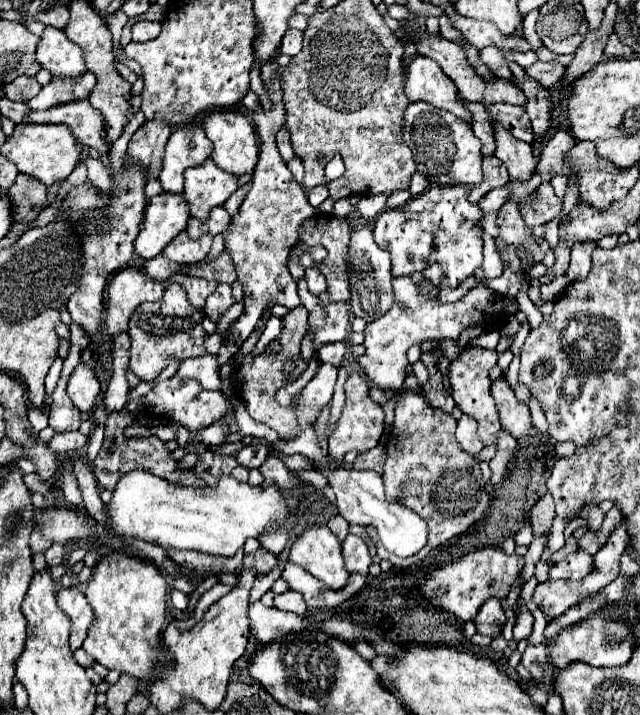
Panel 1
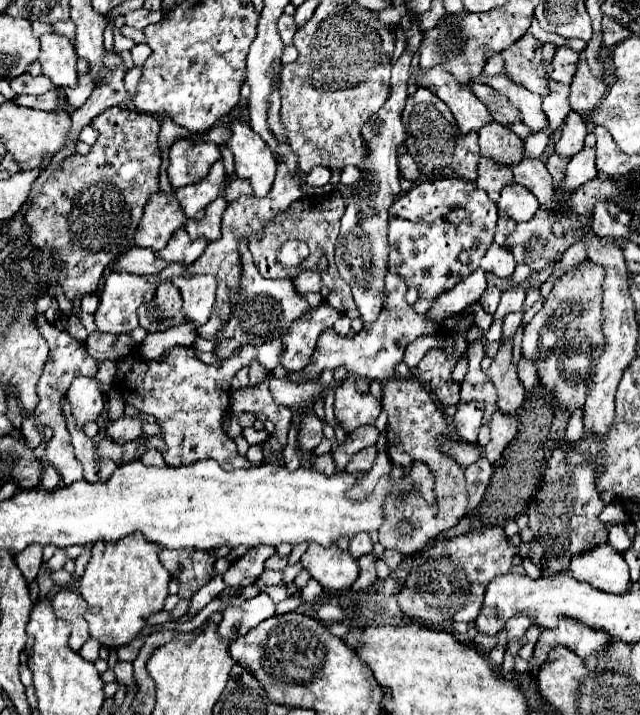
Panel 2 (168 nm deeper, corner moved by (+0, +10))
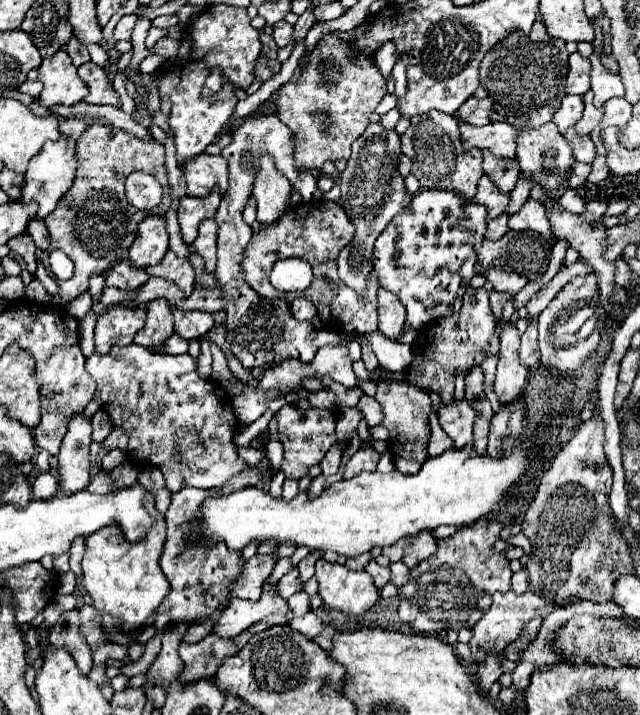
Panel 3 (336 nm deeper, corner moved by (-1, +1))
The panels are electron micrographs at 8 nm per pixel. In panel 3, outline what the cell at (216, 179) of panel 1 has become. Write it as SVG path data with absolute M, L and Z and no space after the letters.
M213 190L207 198L185 196L181 200L181 206L179 206L179 224L181 224L183 240L187 244L193 244L193 240L197 238L197 226L203 220L215 216L215 212L219 208L219 202L221 202L219 190Z

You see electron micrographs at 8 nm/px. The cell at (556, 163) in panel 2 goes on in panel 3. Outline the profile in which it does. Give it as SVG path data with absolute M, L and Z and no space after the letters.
M575 162L571 174L569 174L569 184L571 188L579 188L587 182L587 176L591 172L591 166L589 164L581 164L581 162Z

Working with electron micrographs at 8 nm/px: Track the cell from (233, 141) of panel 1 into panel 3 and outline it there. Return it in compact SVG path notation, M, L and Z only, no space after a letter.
M261 156L253 188L253 196L257 200L257 220L267 226L275 224L285 214L291 192L291 182L275 168L273 158Z

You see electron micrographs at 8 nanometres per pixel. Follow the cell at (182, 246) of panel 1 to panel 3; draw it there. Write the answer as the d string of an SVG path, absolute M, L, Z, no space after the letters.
M167 252L165 258L147 268L149 276L157 276L157 278L165 278L169 282L173 282L175 286L181 288L181 292L185 296L189 296L193 292L193 286L195 286L195 272L193 272L193 266L189 260L181 260L175 256L175 252Z

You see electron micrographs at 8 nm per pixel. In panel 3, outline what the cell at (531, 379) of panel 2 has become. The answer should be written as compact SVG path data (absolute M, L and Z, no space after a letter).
M527 316L527 330L521 336L521 362L527 368L539 366L539 346L537 346L537 318Z

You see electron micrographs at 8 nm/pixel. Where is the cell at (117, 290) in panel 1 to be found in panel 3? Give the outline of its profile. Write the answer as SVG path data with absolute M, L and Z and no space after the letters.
M113 306L95 324L95 352L109 354L113 346L127 346L133 342L137 330L145 322L143 308Z

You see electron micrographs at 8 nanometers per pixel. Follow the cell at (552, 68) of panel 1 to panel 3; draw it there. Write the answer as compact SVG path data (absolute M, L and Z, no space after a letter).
M579 52L571 54L565 92L567 94L585 94L589 90L589 72L591 72L591 62L587 58L583 58Z

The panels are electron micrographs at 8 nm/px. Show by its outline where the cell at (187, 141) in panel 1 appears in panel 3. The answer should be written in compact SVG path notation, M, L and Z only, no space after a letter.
M199 154L183 166L183 172L189 196L205 198L215 186L219 186L221 194L227 192L227 160L223 156Z

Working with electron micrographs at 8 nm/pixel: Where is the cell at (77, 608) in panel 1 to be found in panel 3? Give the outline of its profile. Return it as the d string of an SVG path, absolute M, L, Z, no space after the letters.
M71 610L59 618L59 622L53 626L49 644L55 648L67 648L73 660L77 662L83 676L89 674L93 668L93 658L87 640L79 634L79 612Z

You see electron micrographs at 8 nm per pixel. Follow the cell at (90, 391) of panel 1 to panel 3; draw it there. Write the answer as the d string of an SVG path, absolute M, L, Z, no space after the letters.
M77 414L69 422L69 430L63 438L61 452L57 456L59 460L57 478L63 494L75 494L87 488L91 472L89 444L91 444L91 422L83 414Z

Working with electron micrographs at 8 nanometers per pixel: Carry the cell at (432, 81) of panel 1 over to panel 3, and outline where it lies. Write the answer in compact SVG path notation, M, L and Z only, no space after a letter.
M491 122L489 128L459 124L459 130L465 152L471 148L487 148L489 152L497 154L497 158L515 158L515 140L519 130L507 122Z

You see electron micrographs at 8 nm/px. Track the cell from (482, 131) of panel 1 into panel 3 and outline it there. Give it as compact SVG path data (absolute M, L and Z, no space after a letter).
M483 150L483 174L489 176L489 180L501 190L503 194L509 194L517 180L519 180L519 170L515 160L497 160L489 150Z

